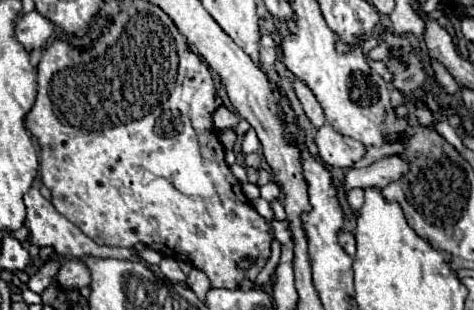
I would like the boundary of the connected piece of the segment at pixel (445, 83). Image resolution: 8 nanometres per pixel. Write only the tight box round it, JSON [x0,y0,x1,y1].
[432,60,458,94]

